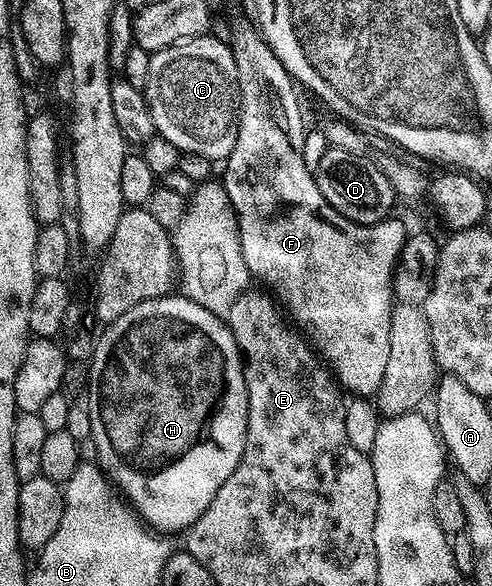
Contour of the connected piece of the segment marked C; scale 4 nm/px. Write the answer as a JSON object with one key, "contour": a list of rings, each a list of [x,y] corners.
{"contour":[[[213,34],[201,35],[199,39],[184,39],[163,51],[153,52],[144,94],[155,132],[161,138],[172,141],[179,152],[200,153],[200,157],[208,157],[212,161],[225,161],[232,153],[238,136],[238,78],[233,50],[214,38]]]}

